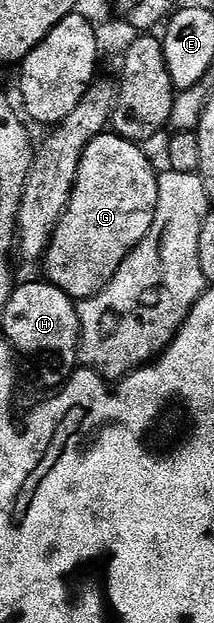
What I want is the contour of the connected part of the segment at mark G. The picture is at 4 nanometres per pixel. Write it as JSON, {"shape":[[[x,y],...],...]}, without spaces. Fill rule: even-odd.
{"shape":[[[106,132],[100,134],[95,140],[91,140],[91,144],[87,144],[87,152],[83,152],[83,160],[79,164],[79,176],[75,180],[75,188],[71,192],[71,200],[67,204],[67,208],[63,212],[59,224],[55,228],[53,238],[49,242],[49,248],[46,250],[43,259],[43,265],[45,265],[44,277],[74,300],[95,298],[99,292],[103,292],[103,288],[107,288],[107,284],[113,279],[115,272],[119,272],[123,260],[127,260],[132,250],[145,239],[147,232],[151,228],[151,224],[155,220],[155,208],[159,204],[158,171],[156,169],[153,170],[148,156],[141,150],[144,149],[138,143],[128,142],[127,140],[123,140],[118,134]]]}

